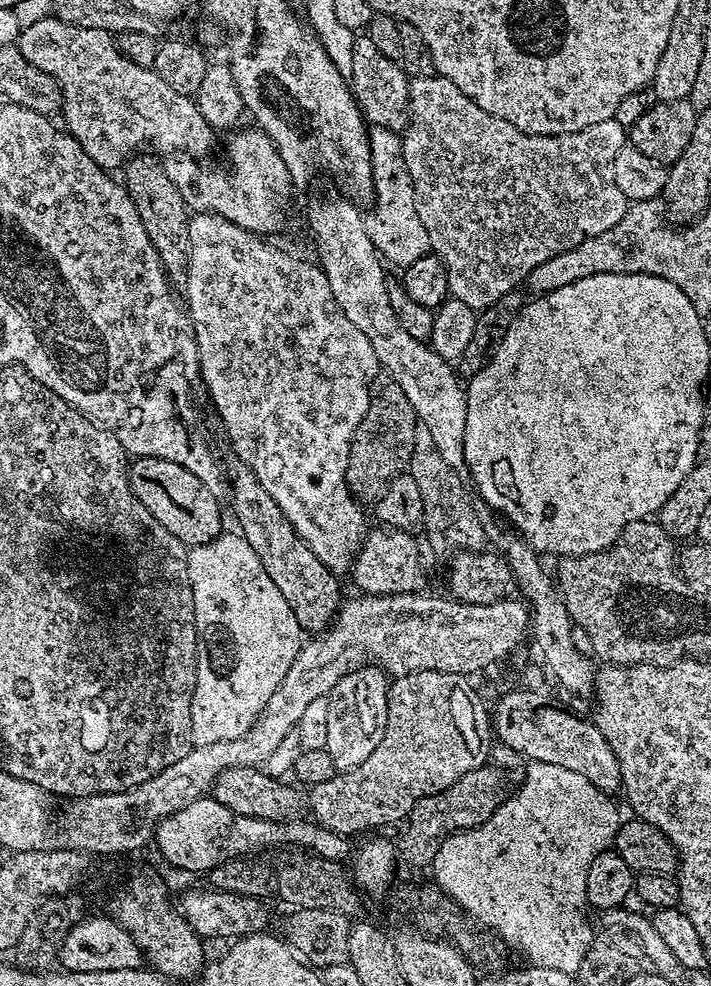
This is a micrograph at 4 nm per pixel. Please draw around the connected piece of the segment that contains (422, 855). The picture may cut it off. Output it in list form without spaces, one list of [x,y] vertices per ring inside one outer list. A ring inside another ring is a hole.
[[[485,766],[478,770],[470,770],[454,786],[446,786],[438,794],[430,794],[414,805],[406,817],[408,829],[398,839],[398,848],[412,864],[431,865],[432,859],[438,854],[442,842],[457,832],[467,832],[487,822],[497,808],[504,803],[509,795],[508,776],[500,768]]]

